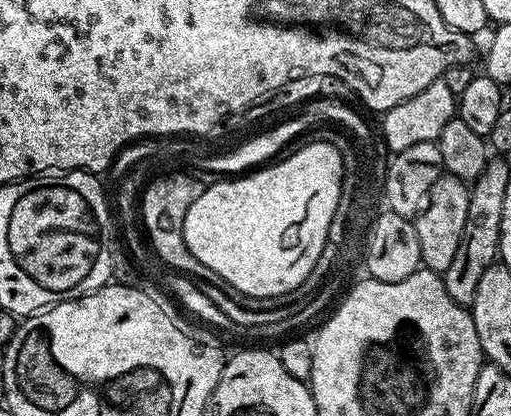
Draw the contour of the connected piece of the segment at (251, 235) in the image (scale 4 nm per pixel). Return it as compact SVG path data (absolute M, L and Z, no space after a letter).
M318 143L306 146L298 154L285 160L276 160L259 170L249 171L239 178L220 178L217 184L209 183L200 200L184 219L184 241L202 262L210 266L214 274L226 278L230 286L258 298L281 296L304 284L306 278L317 271L325 253L330 222L338 206L340 185L338 178L344 173L344 164L338 159L333 143Z

